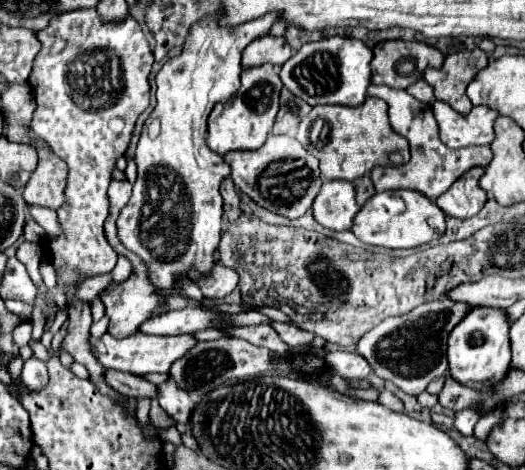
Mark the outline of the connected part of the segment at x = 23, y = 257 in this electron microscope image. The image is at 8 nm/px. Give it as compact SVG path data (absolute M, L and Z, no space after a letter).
M21 243L19 249L17 249L17 259L27 267L31 279L35 281L35 285L39 287L39 293L45 293L47 287L43 285L41 281L41 275L39 275L39 263L41 263L41 257L43 257L43 249L39 243Z

